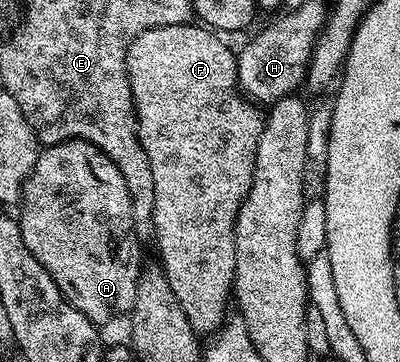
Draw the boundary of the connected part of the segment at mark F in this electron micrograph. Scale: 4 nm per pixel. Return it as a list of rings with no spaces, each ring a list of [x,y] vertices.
[[[188,22],[186,24],[178,24],[177,26],[157,26],[145,30],[141,34],[137,34],[137,38],[133,38],[133,42],[127,51],[127,75],[131,77],[131,93],[133,94],[133,102],[135,103],[135,125],[139,131],[139,145],[145,150],[145,154],[149,154],[149,170],[153,170],[153,218],[151,223],[153,225],[153,240],[154,243],[159,243],[159,260],[163,277],[169,282],[169,290],[173,290],[173,294],[177,298],[177,302],[181,306],[181,310],[185,310],[185,318],[189,322],[189,326],[197,334],[214,334],[223,327],[223,321],[228,319],[229,311],[227,312],[227,303],[232,303],[233,289],[235,286],[235,223],[237,222],[237,214],[243,205],[243,199],[249,194],[251,184],[253,182],[253,170],[255,169],[255,159],[257,158],[257,150],[259,149],[259,135],[263,132],[263,121],[265,119],[264,113],[259,113],[260,109],[256,107],[251,100],[244,98],[241,95],[238,84],[238,70],[236,68],[236,53],[229,45],[226,44],[226,39],[220,38],[214,31],[208,30],[206,27],[200,26],[195,22]]]

